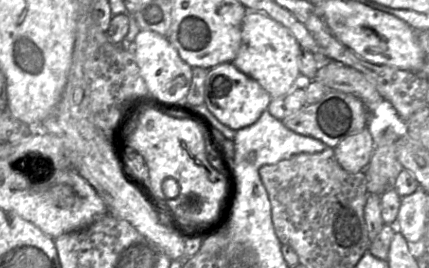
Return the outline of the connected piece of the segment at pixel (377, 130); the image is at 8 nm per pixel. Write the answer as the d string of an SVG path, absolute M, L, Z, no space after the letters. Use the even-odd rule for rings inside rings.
M384 99L376 106L367 106L367 109L369 110L367 129L373 138L375 147L385 131L392 131L398 137L408 133L406 123L389 101ZM370 111L373 112L373 117Z

